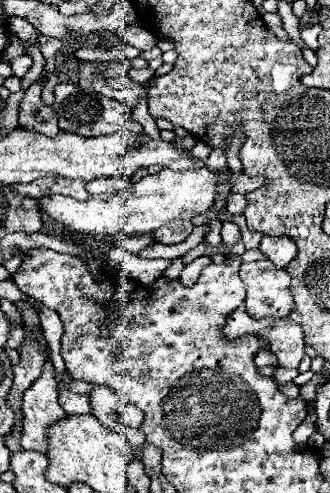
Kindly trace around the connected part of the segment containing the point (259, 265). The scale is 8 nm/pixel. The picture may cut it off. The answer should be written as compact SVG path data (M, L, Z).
M271 260L241 264L239 276L247 286L245 306L249 316L287 316L295 308L289 292L291 276L283 268L271 264Z

